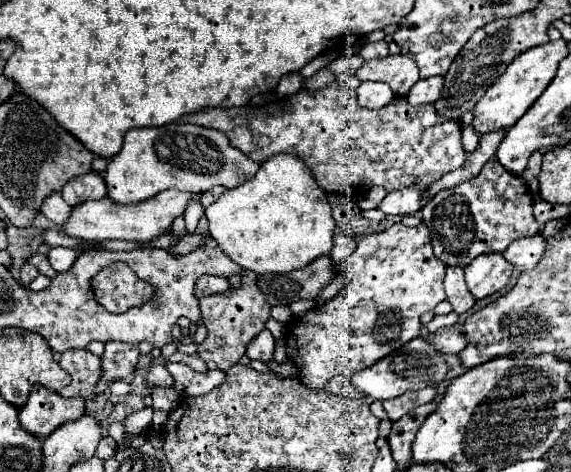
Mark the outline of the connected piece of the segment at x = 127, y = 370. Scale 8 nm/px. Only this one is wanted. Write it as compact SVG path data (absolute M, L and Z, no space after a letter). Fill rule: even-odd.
M117 341L105 343L105 353L101 355L101 369L103 369L103 373L101 373L101 379L95 385L93 393L101 395L101 393L105 393L109 383L131 375L135 371L137 359L139 359L137 345L117 343Z

